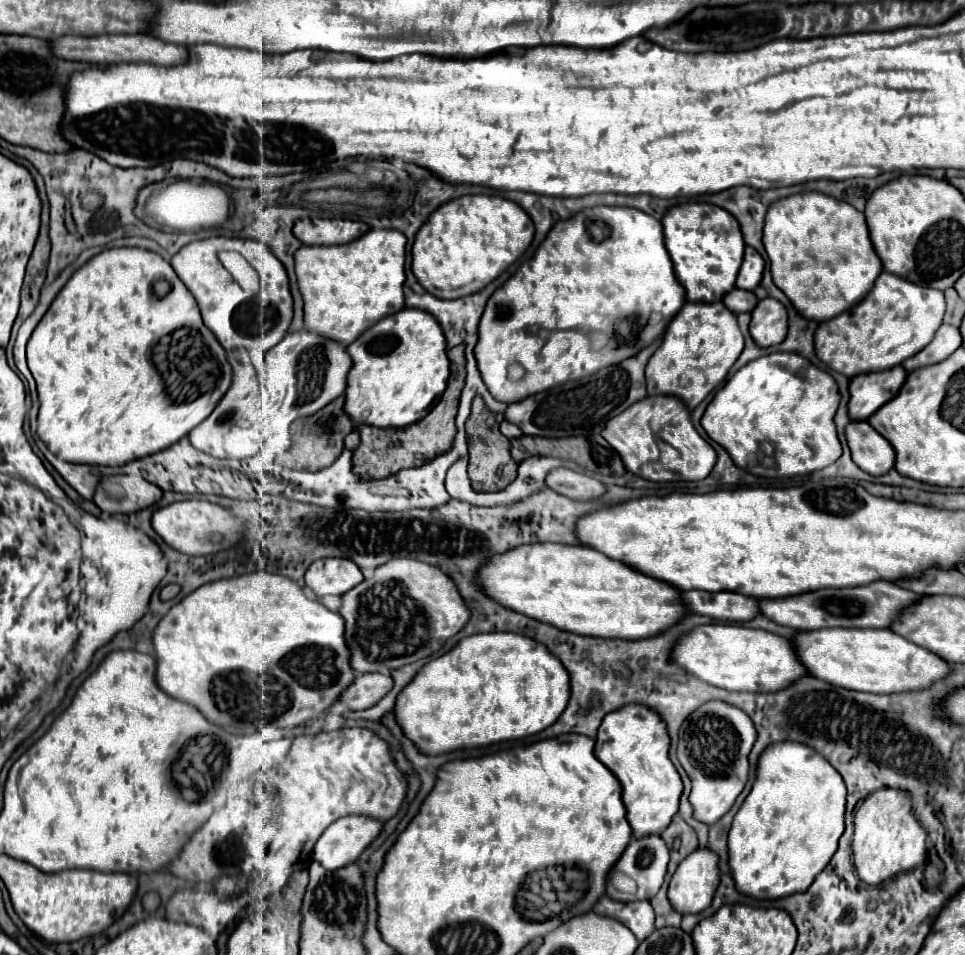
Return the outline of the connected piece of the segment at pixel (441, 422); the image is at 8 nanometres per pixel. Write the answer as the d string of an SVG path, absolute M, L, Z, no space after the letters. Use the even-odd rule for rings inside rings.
M454 347L448 351L448 357L452 361L452 373L448 379L448 389L442 395L440 403L432 407L432 411L416 421L414 425L402 427L402 429L380 429L380 427L372 427L372 425L360 425L360 447L354 451L352 457L352 465L354 465L354 473L358 473L362 479L382 479L388 477L390 473L396 473L400 469L408 469L408 467L418 467L426 461L430 461L432 457L436 457L436 453L444 453L450 443L454 441L454 433L456 433L456 411L458 411L458 401L460 401L460 391L464 387L464 351L462 347Z

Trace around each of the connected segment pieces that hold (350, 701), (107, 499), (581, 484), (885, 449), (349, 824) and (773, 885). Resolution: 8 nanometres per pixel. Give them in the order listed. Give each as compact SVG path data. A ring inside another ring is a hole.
M382 673L356 675L356 679L342 691L338 703L348 705L350 711L360 711L376 705L392 689L392 677Z
M110 475L102 477L94 503L106 513L134 513L154 505L162 497L158 485L136 475Z
M566 467L552 469L546 475L546 487L570 499L590 499L590 497L598 497L604 493L604 485L600 481L584 473L570 471Z
M850 421L844 429L852 461L870 475L886 475L894 467L892 445L868 421Z
M350 815L334 821L314 845L314 859L324 869L340 869L354 863L358 855L378 837L380 821L362 815Z
M802 743L770 745L756 769L750 795L728 833L728 865L736 889L756 899L802 893L828 865L844 833L846 787L840 773Z

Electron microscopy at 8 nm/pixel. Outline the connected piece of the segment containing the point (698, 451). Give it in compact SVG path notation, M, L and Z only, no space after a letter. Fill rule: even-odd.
M652 395L630 405L606 423L602 437L618 451L630 473L650 481L700 481L716 463L716 451L694 429L686 405L672 395Z

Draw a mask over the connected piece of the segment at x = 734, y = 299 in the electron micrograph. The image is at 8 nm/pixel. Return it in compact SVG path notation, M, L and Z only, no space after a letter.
M732 289L730 293L726 293L726 297L722 299L724 305L732 311L732 313L744 313L744 311L752 311L754 305L758 303L756 295L752 291L744 291L744 289Z

